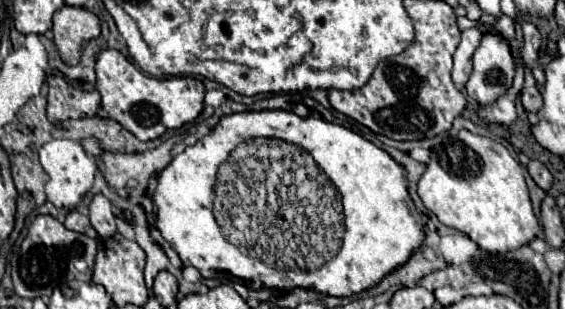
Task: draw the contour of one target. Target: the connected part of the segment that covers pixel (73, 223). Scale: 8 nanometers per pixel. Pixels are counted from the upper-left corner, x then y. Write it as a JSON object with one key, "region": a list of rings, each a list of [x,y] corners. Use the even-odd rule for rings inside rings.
{"region":[[[73,210],[73,212],[67,214],[65,226],[67,226],[69,230],[73,230],[73,232],[81,232],[81,234],[87,234],[89,238],[97,238],[97,232],[95,232],[95,228],[91,226],[89,218],[83,216],[83,214],[79,214],[77,210]]]}

